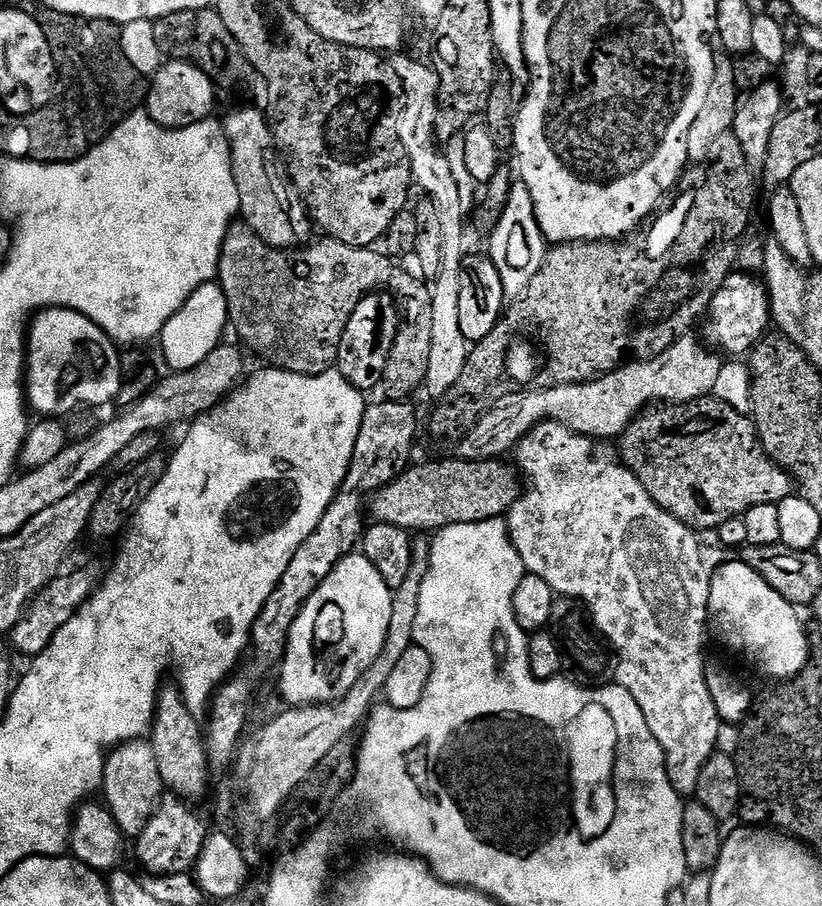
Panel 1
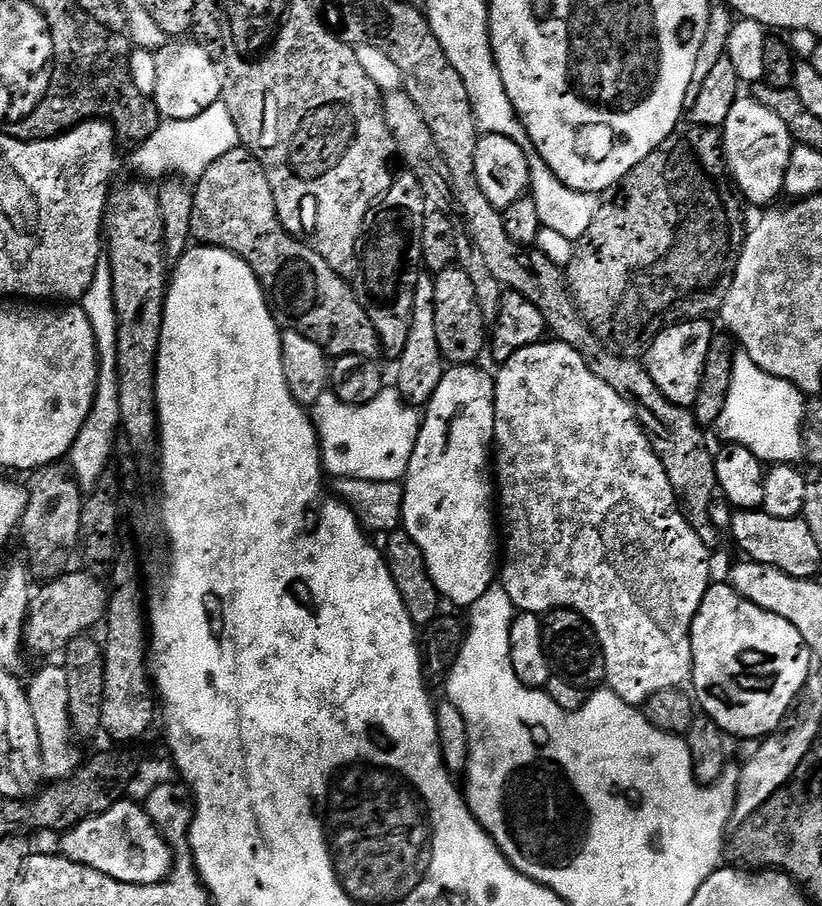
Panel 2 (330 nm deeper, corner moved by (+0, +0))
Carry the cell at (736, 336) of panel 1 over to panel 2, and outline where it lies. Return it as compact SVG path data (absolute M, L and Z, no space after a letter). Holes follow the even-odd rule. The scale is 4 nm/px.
M707 319L686 320L669 327L652 339L642 356L642 363L648 369L650 378L666 394L671 404L691 409L696 401L698 386L702 382L702 370L706 366L706 354L712 345L714 329L708 325Z

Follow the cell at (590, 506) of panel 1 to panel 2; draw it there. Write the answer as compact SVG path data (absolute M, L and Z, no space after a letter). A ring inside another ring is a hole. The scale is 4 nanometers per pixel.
M541 342L539 344L531 344L522 350L518 350L510 357L509 360L503 361L499 365L500 373L495 373L496 381L496 438L494 441L494 488L498 493L498 520L504 523L504 548L502 544L502 560L504 556L504 565L499 565L498 580L506 590L506 594L510 594L513 605L521 612L534 612L543 614L551 612L557 606L565 608L573 608L576 612L581 612L592 624L592 629L598 634L598 642L604 648L604 657L606 658L606 684L611 691L617 692L627 704L633 706L643 705L654 694L661 692L666 688L676 688L683 685L685 681L692 675L692 619L698 614L698 606L702 602L702 598L706 594L708 585L713 579L712 564L708 561L710 550L702 542L702 538L698 538L698 534L690 526L690 522L681 512L679 504L676 502L676 495L670 486L670 478L666 474L666 470L662 466L662 462L658 458L656 451L652 449L652 440L647 432L636 420L636 411L626 403L621 396L615 392L610 386L606 386L606 382L602 382L602 378L598 378L598 374L594 374L590 370L590 366L586 366L586 362L582 358L582 354L578 354L578 350L574 350L570 346L559 342Z

